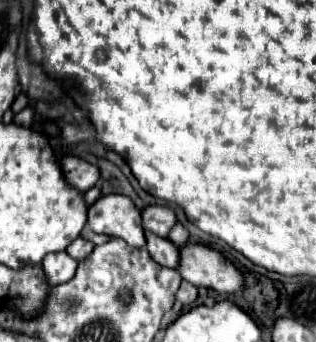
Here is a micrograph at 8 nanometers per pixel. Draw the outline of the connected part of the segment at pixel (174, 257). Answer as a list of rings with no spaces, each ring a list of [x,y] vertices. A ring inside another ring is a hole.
[[[146,232],[146,248],[158,264],[166,268],[178,266],[178,248],[168,238],[154,236],[154,232]]]

